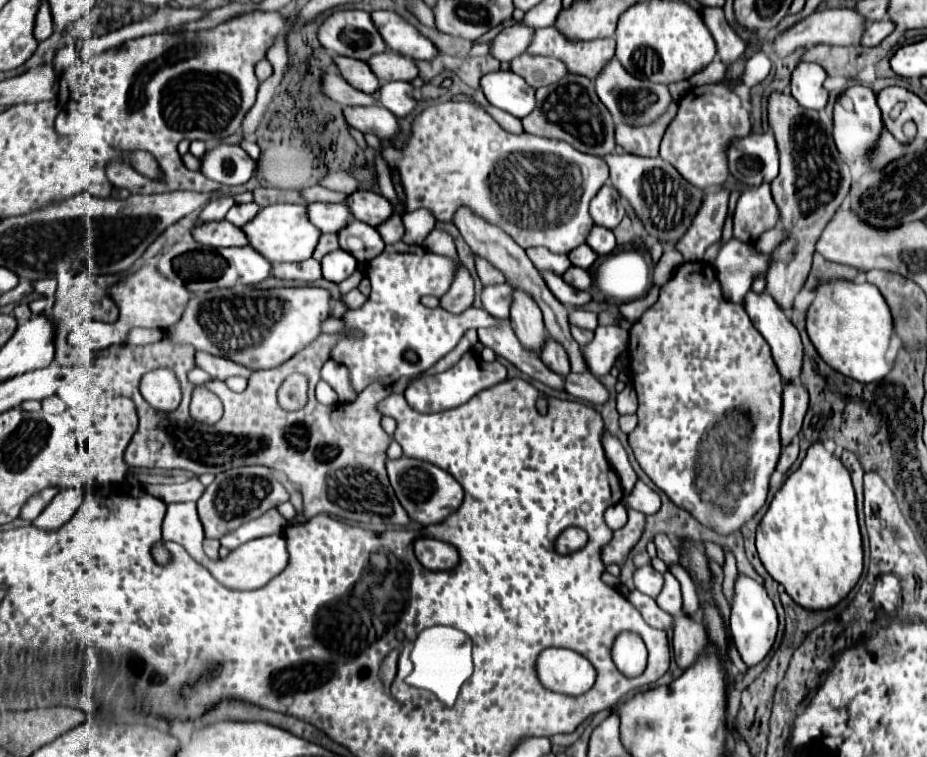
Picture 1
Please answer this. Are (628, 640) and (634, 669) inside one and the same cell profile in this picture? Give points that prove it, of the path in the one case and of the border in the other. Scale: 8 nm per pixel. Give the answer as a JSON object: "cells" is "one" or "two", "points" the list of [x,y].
{"cells":"one","points":[[630,655]]}

